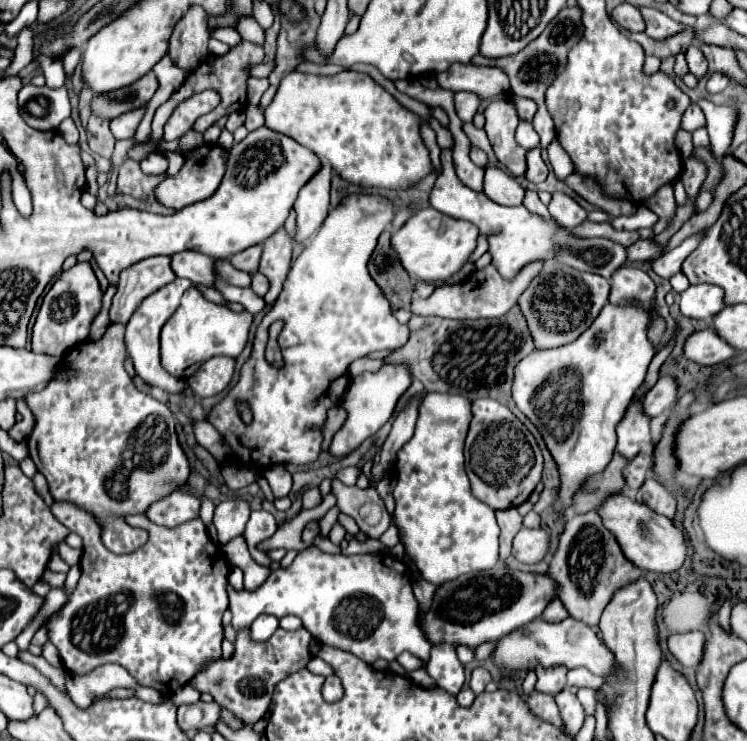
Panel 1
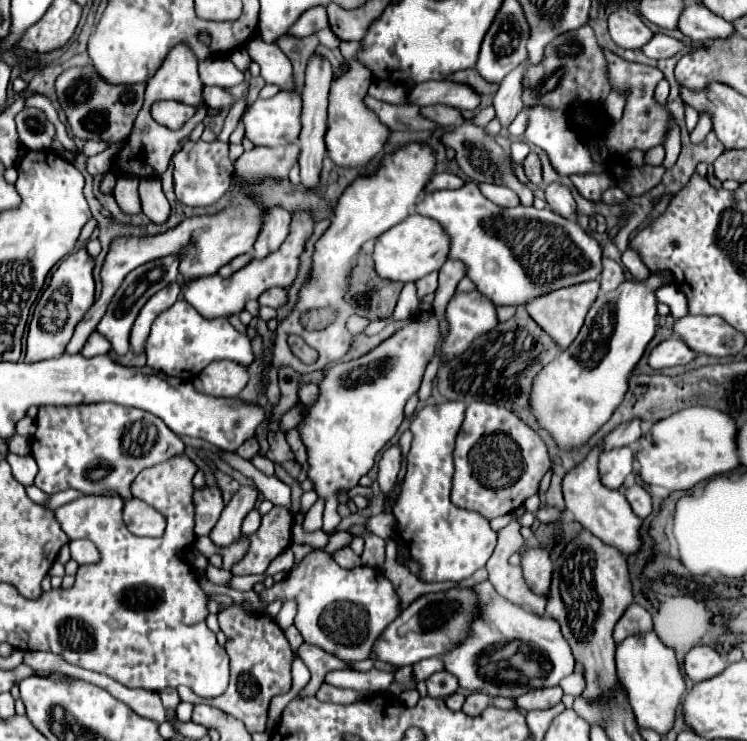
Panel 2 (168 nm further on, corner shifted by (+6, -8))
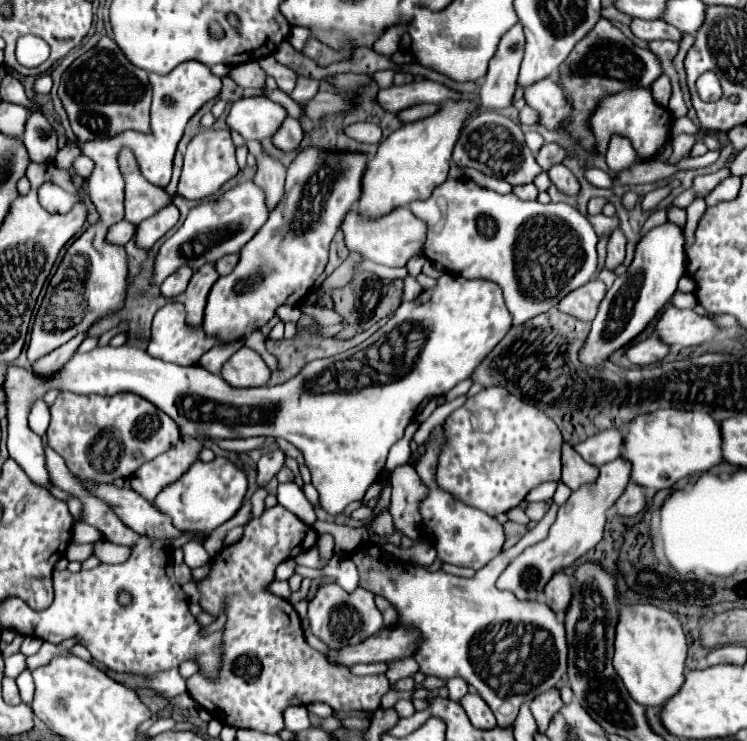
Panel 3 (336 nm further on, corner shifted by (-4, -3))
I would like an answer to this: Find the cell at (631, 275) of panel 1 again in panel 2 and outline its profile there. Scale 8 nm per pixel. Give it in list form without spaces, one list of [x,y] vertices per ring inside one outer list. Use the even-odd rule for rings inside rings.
[[[604,258],[604,270],[600,274],[600,286],[602,286],[602,292],[612,292],[614,288],[618,288],[618,284],[626,280],[624,278],[624,268],[620,264],[616,264],[614,260],[610,258]]]

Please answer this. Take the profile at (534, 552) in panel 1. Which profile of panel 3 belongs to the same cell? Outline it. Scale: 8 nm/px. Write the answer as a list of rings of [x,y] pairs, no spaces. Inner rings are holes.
[[[556,573],[546,589],[544,589],[544,603],[558,615],[558,619],[564,619],[572,599],[572,589],[570,589],[570,577],[566,573]]]

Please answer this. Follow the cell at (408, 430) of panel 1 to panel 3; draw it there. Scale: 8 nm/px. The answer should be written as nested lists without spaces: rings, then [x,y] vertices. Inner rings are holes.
[[[400,465],[390,475],[392,499],[390,499],[390,515],[394,519],[394,527],[398,533],[418,539],[420,535],[420,503],[428,497],[428,487],[416,475],[416,469],[410,465]]]

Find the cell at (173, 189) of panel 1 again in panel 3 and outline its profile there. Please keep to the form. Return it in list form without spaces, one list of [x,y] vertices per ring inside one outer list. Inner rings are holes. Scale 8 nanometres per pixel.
[[[200,131],[188,145],[186,155],[184,155],[184,169],[182,169],[182,177],[176,189],[176,195],[184,197],[184,199],[204,199],[214,195],[228,179],[232,179],[238,173],[238,165],[236,165],[236,147],[232,143],[230,131]]]

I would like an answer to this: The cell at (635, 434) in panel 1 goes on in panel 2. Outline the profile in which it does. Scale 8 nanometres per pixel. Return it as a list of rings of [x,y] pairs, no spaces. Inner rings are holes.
[[[628,446],[600,454],[600,478],[608,488],[620,488],[634,468],[634,452]]]

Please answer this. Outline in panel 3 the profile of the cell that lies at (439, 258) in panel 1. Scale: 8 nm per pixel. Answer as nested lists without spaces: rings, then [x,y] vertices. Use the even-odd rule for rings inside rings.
[[[398,207],[398,211],[390,211],[380,219],[368,219],[364,215],[358,215],[356,209],[352,209],[344,217],[344,223],[340,225],[340,229],[344,233],[344,243],[348,251],[358,253],[368,261],[374,261],[386,267],[404,267],[412,255],[422,253],[422,243],[426,237],[424,221],[416,219],[408,207]]]

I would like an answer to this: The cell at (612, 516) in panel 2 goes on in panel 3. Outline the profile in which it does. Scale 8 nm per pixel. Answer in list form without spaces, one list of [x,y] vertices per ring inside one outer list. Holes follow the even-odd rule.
[[[562,443],[562,477],[560,481],[566,483],[572,491],[576,491],[584,483],[592,483],[598,477],[598,469],[586,463],[570,443]]]

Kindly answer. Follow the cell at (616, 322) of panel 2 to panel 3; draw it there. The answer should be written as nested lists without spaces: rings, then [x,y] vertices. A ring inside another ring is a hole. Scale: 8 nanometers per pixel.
[[[672,221],[650,229],[642,241],[636,245],[636,255],[626,273],[616,277],[614,285],[608,289],[604,301],[600,303],[598,315],[592,321],[592,331],[580,351],[582,363],[588,367],[600,367],[610,353],[626,347],[640,331],[646,329],[650,321],[658,317],[662,307],[670,301],[678,287],[680,277],[686,271],[684,255],[684,231]]]

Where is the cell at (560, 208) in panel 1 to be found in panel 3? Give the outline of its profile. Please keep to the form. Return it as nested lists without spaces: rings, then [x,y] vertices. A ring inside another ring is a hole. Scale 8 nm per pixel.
[[[562,163],[552,165],[546,173],[548,173],[550,181],[552,181],[552,183],[556,183],[556,187],[558,187],[560,191],[564,191],[564,193],[568,193],[568,195],[576,195],[576,193],[578,193],[580,185],[578,185],[576,177],[574,177],[574,175],[570,173],[570,169],[568,169],[568,167],[564,167]]]

